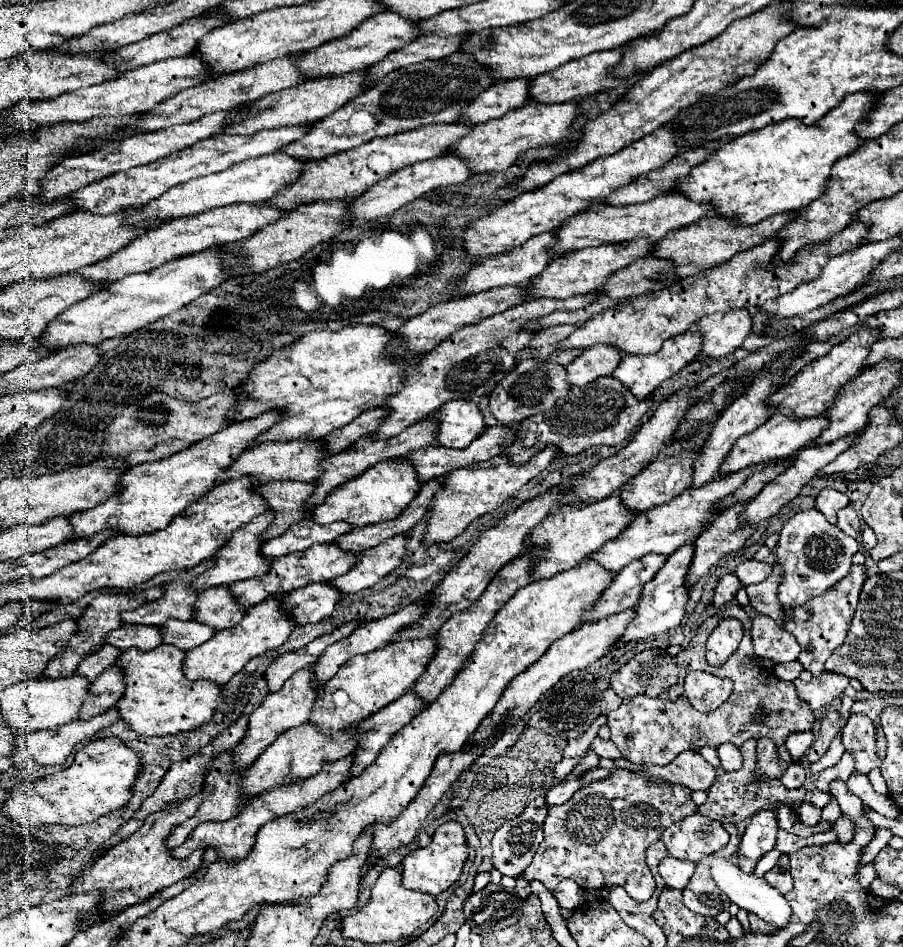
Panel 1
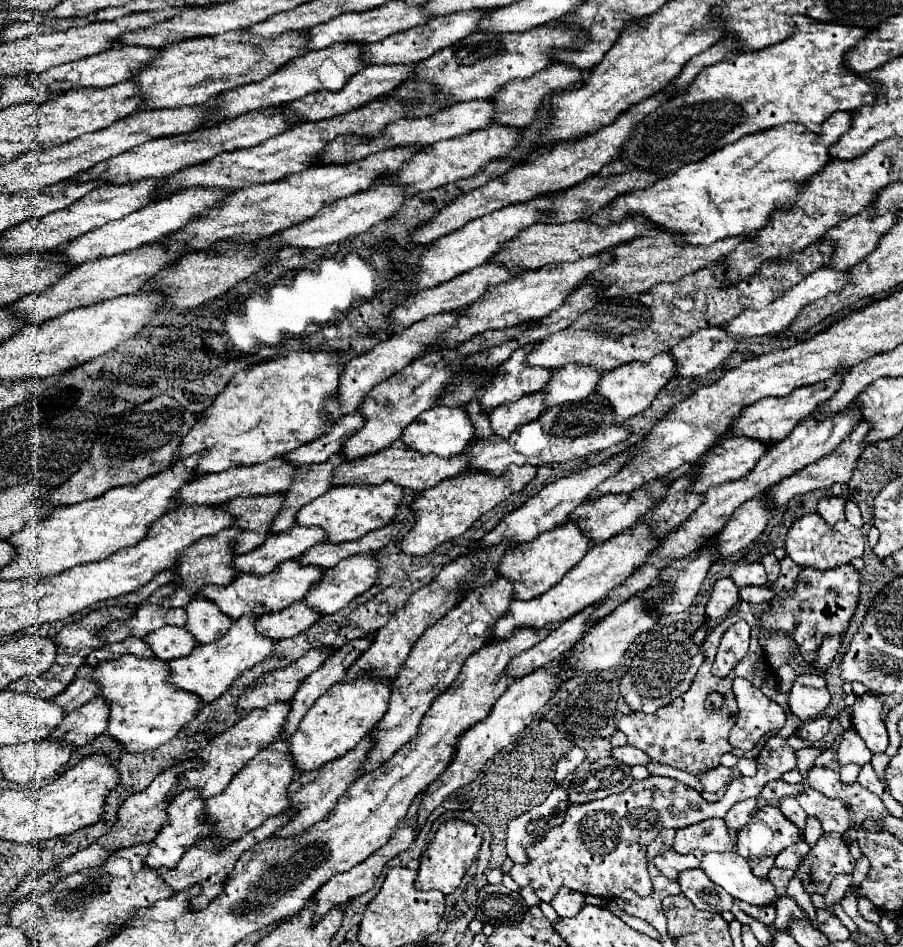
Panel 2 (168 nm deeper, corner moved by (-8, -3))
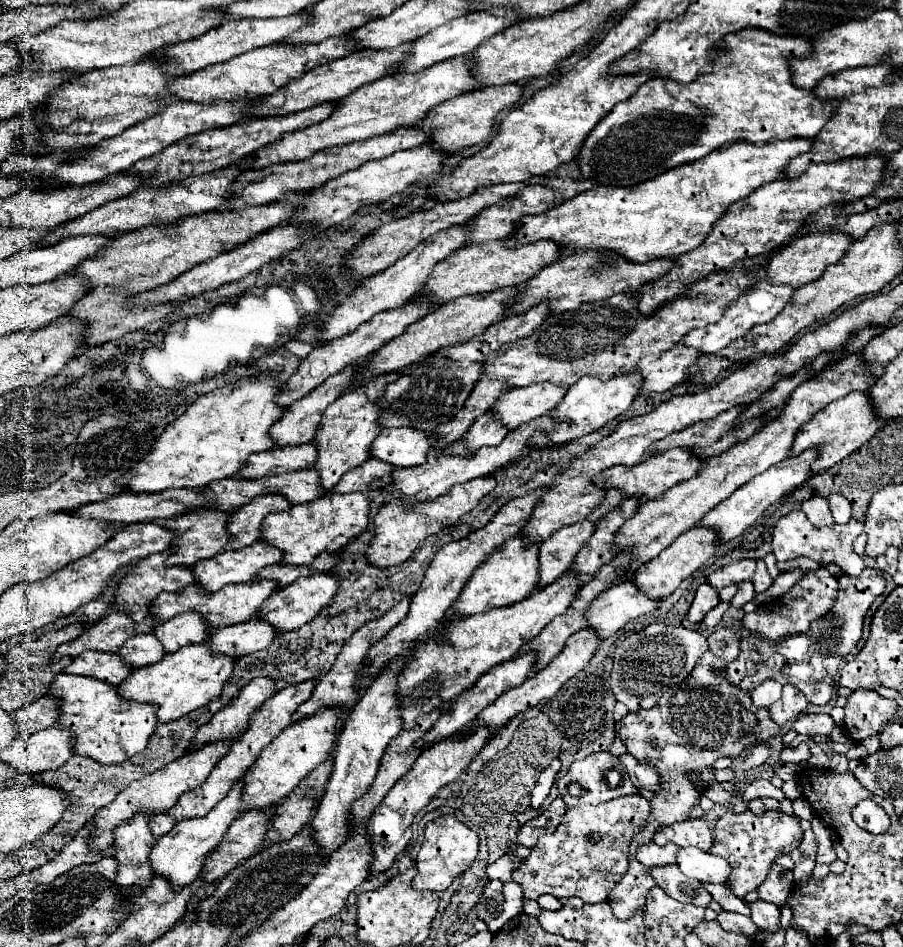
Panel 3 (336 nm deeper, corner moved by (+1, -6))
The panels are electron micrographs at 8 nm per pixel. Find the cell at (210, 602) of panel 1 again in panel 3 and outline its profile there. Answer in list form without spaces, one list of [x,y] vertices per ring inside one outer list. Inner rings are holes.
[[[190,610],[156,626],[154,634],[166,652],[176,652],[182,646],[204,642],[210,634],[210,626],[204,622],[202,614]]]

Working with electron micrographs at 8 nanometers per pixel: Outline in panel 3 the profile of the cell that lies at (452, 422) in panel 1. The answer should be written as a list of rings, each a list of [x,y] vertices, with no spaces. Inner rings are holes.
[[[384,428],[382,434],[374,440],[370,452],[374,458],[382,458],[392,466],[408,468],[426,462],[426,454],[436,442],[438,434],[428,434],[418,428]]]

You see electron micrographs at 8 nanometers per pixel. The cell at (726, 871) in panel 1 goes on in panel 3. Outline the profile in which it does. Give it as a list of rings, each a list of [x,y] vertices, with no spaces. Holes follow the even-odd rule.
[[[692,846],[678,850],[678,868],[688,878],[696,878],[700,882],[728,886],[728,880],[732,880],[732,866],[724,858]]]

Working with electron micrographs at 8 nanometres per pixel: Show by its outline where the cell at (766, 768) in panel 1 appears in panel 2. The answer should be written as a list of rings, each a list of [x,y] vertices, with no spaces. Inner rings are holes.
[[[773,735],[757,757],[757,773],[753,777],[733,779],[725,797],[715,803],[707,803],[695,789],[669,777],[649,777],[635,781],[623,793],[583,805],[573,803],[567,809],[563,825],[551,829],[545,841],[527,847],[529,863],[515,863],[509,875],[519,887],[531,887],[535,895],[547,903],[559,887],[579,891],[581,895],[597,895],[601,899],[615,899],[625,889],[649,895],[653,887],[647,873],[645,851],[661,829],[681,829],[711,817],[725,817],[737,801],[759,797],[767,781],[781,779],[781,775],[795,769],[795,765],[795,749],[791,749],[783,737]]]

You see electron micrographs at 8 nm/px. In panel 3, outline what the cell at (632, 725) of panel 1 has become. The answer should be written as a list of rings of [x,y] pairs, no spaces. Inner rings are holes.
[[[732,628],[714,630],[708,636],[706,654],[698,660],[690,678],[682,686],[676,686],[672,692],[664,694],[664,698],[654,708],[630,712],[620,722],[616,722],[616,734],[626,744],[628,754],[632,754],[638,762],[652,764],[654,770],[660,774],[660,790],[652,796],[654,814],[650,816],[644,834],[638,834],[630,844],[630,868],[626,872],[626,878],[622,878],[622,882],[618,882],[618,886],[614,886],[608,896],[608,904],[612,906],[612,912],[618,920],[628,920],[636,912],[644,912],[646,896],[656,886],[656,880],[650,876],[650,868],[642,866],[636,860],[638,846],[652,842],[658,828],[670,826],[670,816],[682,816],[682,820],[686,820],[692,808],[700,802],[698,786],[690,780],[690,774],[710,768],[722,756],[740,756],[738,738],[742,738],[742,730],[738,724],[738,702],[758,714],[758,726],[750,736],[754,736],[758,742],[768,742],[770,738],[780,734],[780,726],[770,718],[768,708],[756,708],[750,700],[750,692],[728,682],[726,666],[730,664],[730,660],[738,658],[738,652],[740,632]],[[712,670],[720,670],[720,674],[712,676]]]

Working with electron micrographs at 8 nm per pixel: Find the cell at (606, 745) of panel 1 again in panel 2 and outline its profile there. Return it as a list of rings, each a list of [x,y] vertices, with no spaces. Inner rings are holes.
[[[631,745],[619,747],[619,751],[613,749],[613,757],[619,759],[619,761],[623,761],[623,763],[627,763],[627,765],[631,765],[631,767],[633,765],[647,765],[649,763],[649,757],[643,751],[631,747]]]

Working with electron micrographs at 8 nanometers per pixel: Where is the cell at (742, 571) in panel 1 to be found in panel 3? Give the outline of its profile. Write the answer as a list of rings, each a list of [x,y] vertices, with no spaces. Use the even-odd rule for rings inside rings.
[[[740,560],[734,564],[728,564],[724,568],[718,568],[716,572],[712,572],[708,576],[708,584],[712,584],[714,588],[724,588],[730,584],[740,584],[750,580],[754,574],[754,560]]]

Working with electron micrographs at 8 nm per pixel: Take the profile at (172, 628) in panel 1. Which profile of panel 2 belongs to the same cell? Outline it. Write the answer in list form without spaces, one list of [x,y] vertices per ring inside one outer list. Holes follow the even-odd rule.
[[[161,627],[159,631],[151,631],[145,637],[145,643],[151,647],[153,655],[161,661],[171,661],[177,657],[185,657],[193,651],[197,641],[183,627]]]

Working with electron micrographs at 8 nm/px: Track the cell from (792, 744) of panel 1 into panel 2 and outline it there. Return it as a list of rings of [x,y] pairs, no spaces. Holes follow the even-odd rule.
[[[817,717],[813,721],[807,721],[807,723],[803,723],[797,729],[797,735],[801,739],[805,739],[805,741],[815,745],[815,743],[819,743],[827,735],[827,731],[831,727],[831,721],[833,721],[833,717]]]

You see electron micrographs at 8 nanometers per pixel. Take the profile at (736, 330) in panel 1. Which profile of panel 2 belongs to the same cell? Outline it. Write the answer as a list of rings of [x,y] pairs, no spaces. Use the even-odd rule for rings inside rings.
[[[707,327],[695,335],[679,341],[671,347],[675,359],[677,377],[703,377],[715,367],[719,367],[735,349],[735,339],[731,339],[721,327]]]

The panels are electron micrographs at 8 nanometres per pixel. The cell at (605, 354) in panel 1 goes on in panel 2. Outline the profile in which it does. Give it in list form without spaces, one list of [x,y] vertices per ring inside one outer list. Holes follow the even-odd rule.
[[[573,363],[573,365],[561,367],[551,375],[551,379],[541,389],[545,395],[547,407],[585,399],[589,393],[593,393],[599,377],[601,373],[597,373],[593,367],[587,367],[587,365]]]

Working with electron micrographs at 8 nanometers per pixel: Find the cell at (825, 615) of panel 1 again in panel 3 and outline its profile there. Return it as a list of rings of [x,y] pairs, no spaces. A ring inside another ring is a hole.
[[[820,566],[818,570],[808,570],[784,596],[772,600],[766,606],[756,608],[754,612],[744,614],[742,624],[746,626],[748,632],[752,634],[756,632],[760,638],[766,638],[770,642],[778,642],[788,636],[804,634],[810,630],[810,624],[816,618],[822,618],[830,612],[830,608],[836,602],[836,594],[838,594],[838,580],[824,566]]]

